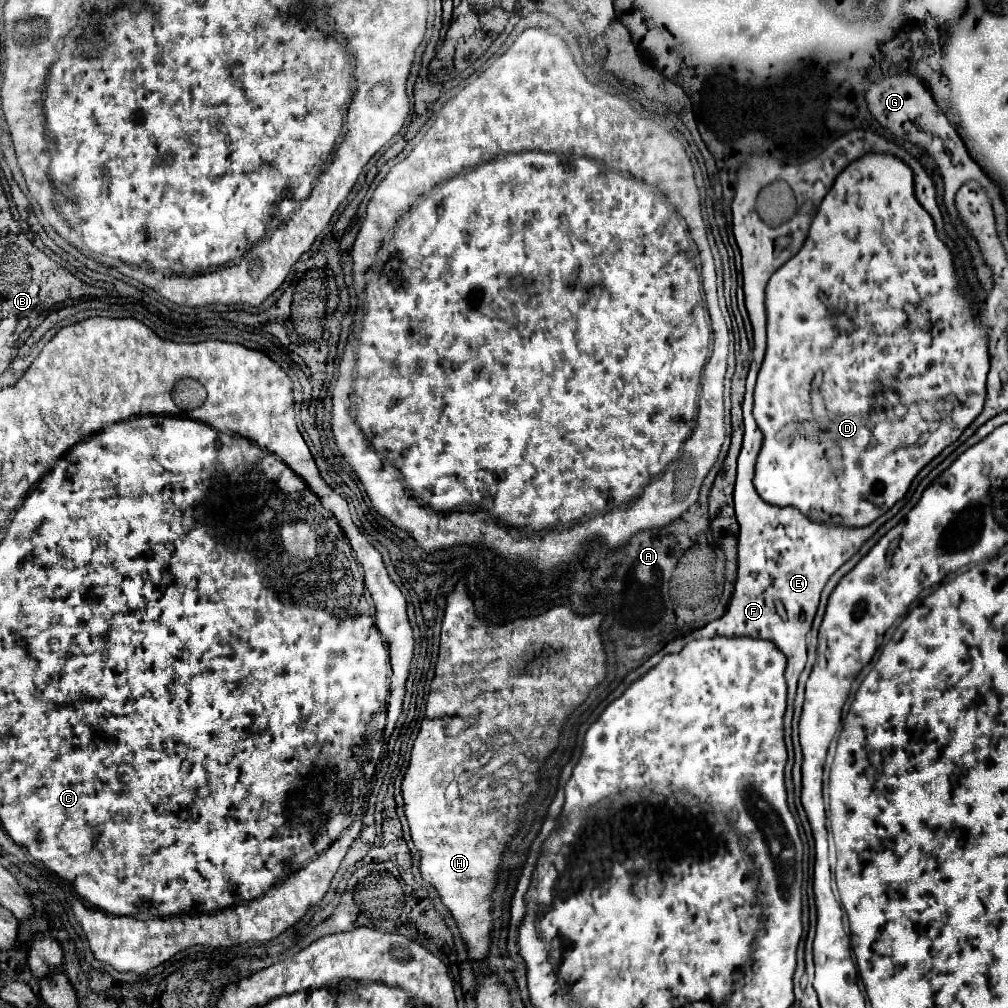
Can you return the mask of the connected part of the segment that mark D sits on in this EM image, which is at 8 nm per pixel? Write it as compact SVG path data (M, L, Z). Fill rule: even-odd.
M873 151L865 153L855 163L849 163L839 173L831 191L821 201L819 211L811 223L809 235L807 235L803 247L799 249L799 253L795 257L791 257L783 267L779 267L771 275L771 279L767 283L767 291L765 291L765 307L767 348L761 371L757 375L755 393L753 393L755 395L753 417L757 421L757 427L763 433L763 447L757 455L755 475L753 475L755 491L769 505L797 507L807 519L817 521L821 525L831 525L831 527L833 525L835 527L871 525L877 517L881 517L885 511L889 511L899 499L903 499L903 495L907 493L907 489L911 485L911 479L915 479L915 475L931 459L935 459L947 445L955 443L959 439L959 435L979 417L979 413L983 411L983 405L985 405L985 397L987 397L985 381L987 381L987 373L989 373L989 365L991 365L987 329L981 325L981 321L977 317L973 317L971 303L967 301L965 293L959 287L951 249L941 241L941 237L935 231L935 223L933 223L931 215L921 207L921 203L915 197L911 167L891 153L873 153ZM821 291L827 295L827 301L831 307L841 307L841 315L845 315L853 321L853 325L855 325L853 333L835 331L835 321L819 299ZM905 305L923 307L925 311L929 311L935 325L929 325L927 331L911 329ZM803 341L807 341L809 345L803 347ZM819 369L823 371L821 385L819 385ZM921 399L929 401L929 405L933 405L933 415L921 413L921 409L919 409Z

